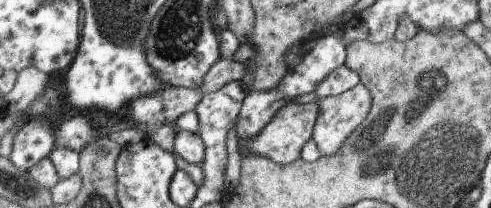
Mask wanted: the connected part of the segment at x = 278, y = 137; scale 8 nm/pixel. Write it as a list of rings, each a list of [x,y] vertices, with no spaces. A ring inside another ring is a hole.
[[[317,102],[288,105],[272,119],[272,123],[258,137],[252,137],[252,139],[246,139],[246,141],[239,143],[239,153],[248,151],[251,157],[264,155],[264,157],[270,157],[273,161],[278,161],[284,165],[291,164],[293,161],[301,161],[302,148],[313,139],[318,117],[319,104]]]

